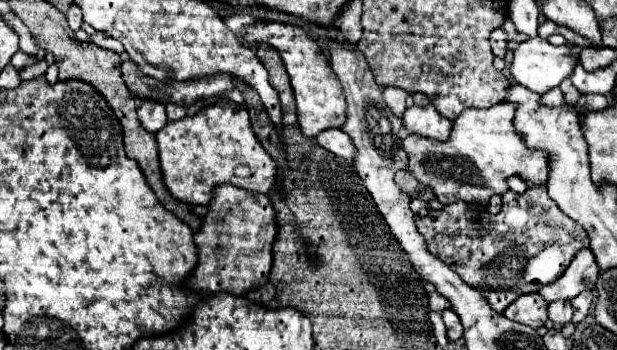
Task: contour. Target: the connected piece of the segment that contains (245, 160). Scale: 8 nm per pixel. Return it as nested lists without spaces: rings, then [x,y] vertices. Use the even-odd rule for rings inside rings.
[[[223,102],[203,108],[191,118],[181,118],[177,122],[167,122],[157,134],[159,160],[163,170],[163,180],[169,192],[183,202],[209,206],[213,190],[219,184],[233,184],[249,190],[251,194],[269,194],[277,182],[277,168],[265,148],[253,134],[249,112],[245,106]],[[237,166],[245,166],[249,174],[245,178],[235,174]]]

